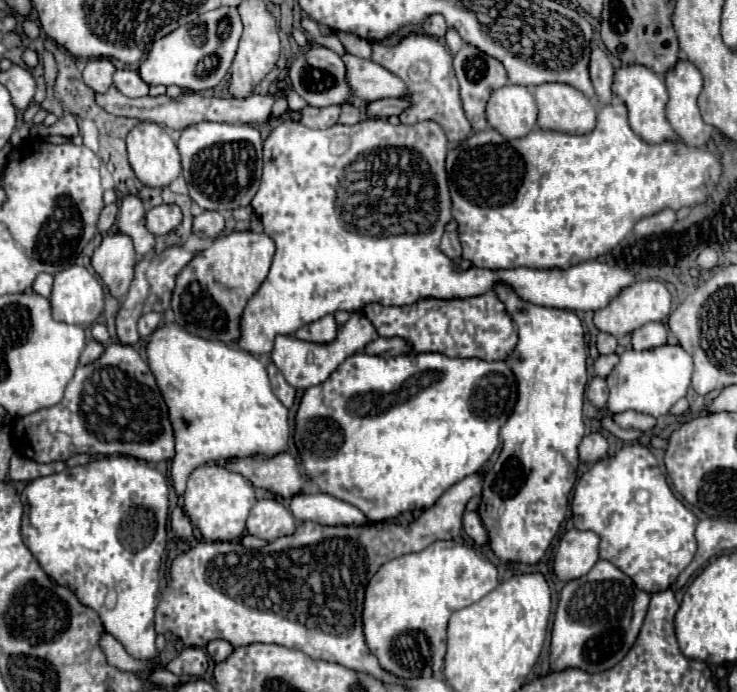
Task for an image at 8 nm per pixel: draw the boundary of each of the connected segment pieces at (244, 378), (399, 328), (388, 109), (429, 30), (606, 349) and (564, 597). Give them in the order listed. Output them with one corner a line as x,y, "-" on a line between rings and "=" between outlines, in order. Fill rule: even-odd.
164,325
160,329
154,331
152,339
148,341
148,347
146,347
146,353
148,353
148,365
150,369
154,369
154,375
158,377
158,387
160,387
160,393
168,405
168,417
170,417
170,423
172,423
172,429
174,429
174,449
176,449
176,455
172,457
172,485
174,485
174,491
176,495
180,497
186,489
186,479
190,475
190,471
198,465
206,465
206,463
224,463
228,459
242,459
242,457
256,457
256,455
262,455
262,457
276,457
280,453
284,453
288,449
288,439
290,439
290,425
288,425
288,409
278,401
278,397
274,397
272,393
272,387
270,387
270,379
268,379
268,373
266,373
266,367
250,353
242,351
242,349
236,349
236,347
230,347
226,343
212,343
208,339
200,339
196,335
190,335
182,329
178,329
178,325
=
490,291
480,297
470,297
462,301
416,301
414,305
404,305
404,307
390,307
386,309
384,305
366,305
364,315
372,321
372,325
378,329
380,337
406,337
412,345
412,353
426,353
426,351
436,351
436,353
446,353
448,357
476,357
484,361
496,361
502,359
506,361
518,343
518,333
514,331
514,323
510,313
506,311
504,303
=
378,99
366,105
366,115
368,117
390,117
390,115
398,115
408,107
406,101
402,99
=
430,15
426,21
424,21
424,25
422,25
422,29
424,29
424,33
426,35
430,35
430,37
438,37
440,41
444,39
444,35
446,35
446,19
442,17
442,15
=
598,333
596,337
596,345
598,345
598,351
600,355
608,355
608,353
614,353
618,343
616,343
616,337
608,335
608,333
=
600,559
590,573
568,581
560,591
550,641
550,671
556,673
572,667
600,673
612,669
634,645
648,605
650,593
638,589
616,565

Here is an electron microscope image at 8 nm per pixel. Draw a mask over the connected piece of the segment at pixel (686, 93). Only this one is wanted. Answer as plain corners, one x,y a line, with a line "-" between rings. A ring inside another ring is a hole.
678,59
678,63
674,65
674,69
666,71
664,73
664,81
666,81
666,89
668,89
668,103
666,103
666,119
670,121
674,133
686,143
686,145
692,145
692,147
704,147
710,139
710,133
712,133
712,125
704,123
700,111
698,111
698,105
696,105
696,99
698,99
698,93
702,89
702,75
700,71
688,61
688,59

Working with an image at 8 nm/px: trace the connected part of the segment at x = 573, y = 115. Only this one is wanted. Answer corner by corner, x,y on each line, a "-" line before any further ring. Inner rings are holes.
542,83
534,89
538,127
568,135
586,135
596,125
596,107
578,89
564,83

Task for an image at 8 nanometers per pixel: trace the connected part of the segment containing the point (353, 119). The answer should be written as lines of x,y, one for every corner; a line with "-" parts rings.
350,104
342,105
338,123
345,125
354,125
360,121
361,113
357,108

